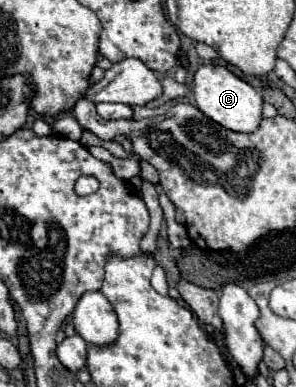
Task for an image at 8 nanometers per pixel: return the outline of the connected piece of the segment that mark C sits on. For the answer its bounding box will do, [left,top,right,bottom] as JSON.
[193,63,263,133]

